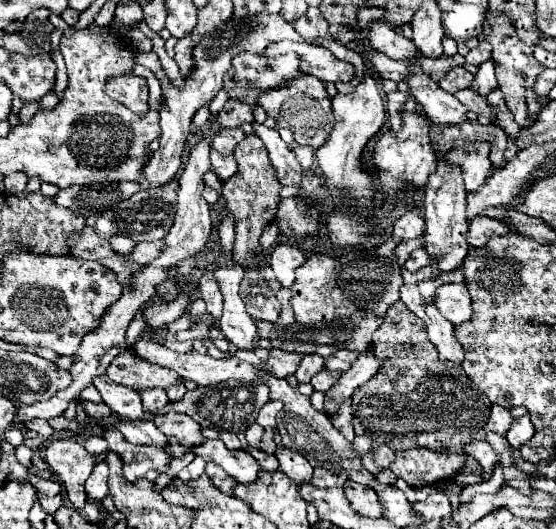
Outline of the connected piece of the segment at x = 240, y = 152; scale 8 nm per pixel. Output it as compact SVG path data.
M247 135L247 139L239 143L239 147L235 149L235 159L239 163L239 171L223 183L223 197L229 213L235 219L233 259L241 265L249 265L249 259L259 249L261 231L277 213L281 183L275 179L275 169L271 167L267 149L257 135Z

